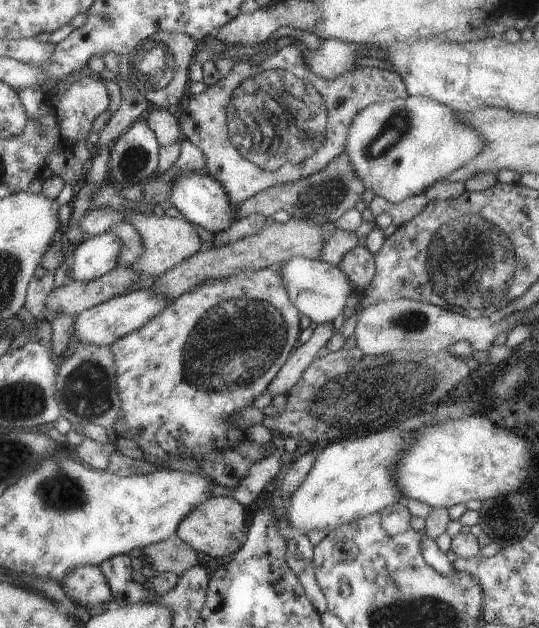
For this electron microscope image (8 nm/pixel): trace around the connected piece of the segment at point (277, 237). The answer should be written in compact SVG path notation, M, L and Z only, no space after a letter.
M290 219L284 224L266 225L256 234L246 236L242 240L236 240L224 246L209 245L204 250L198 250L190 258L176 264L170 270L156 275L156 280L150 287L151 292L175 300L204 282L226 279L239 273L258 271L266 267L276 267L292 256L317 259L317 252L320 256L324 242L326 239L323 237L321 225L317 226L314 221Z

